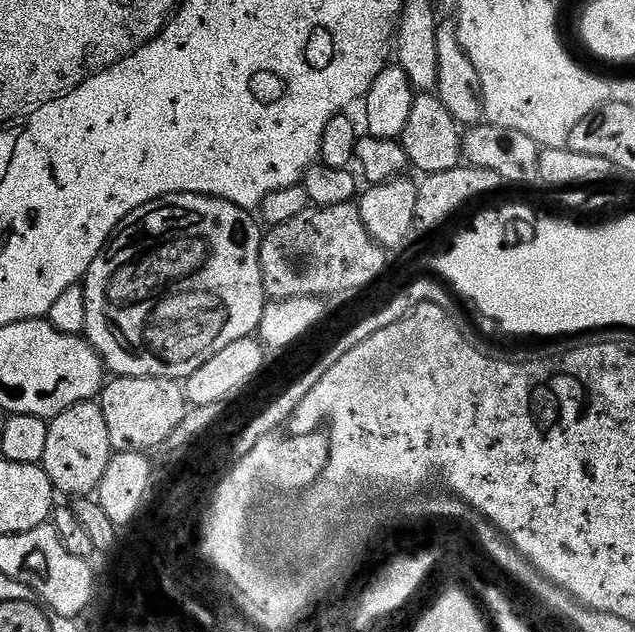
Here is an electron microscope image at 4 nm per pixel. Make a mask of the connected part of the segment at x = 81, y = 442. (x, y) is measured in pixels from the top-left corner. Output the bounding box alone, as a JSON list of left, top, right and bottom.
[41,401,113,499]

